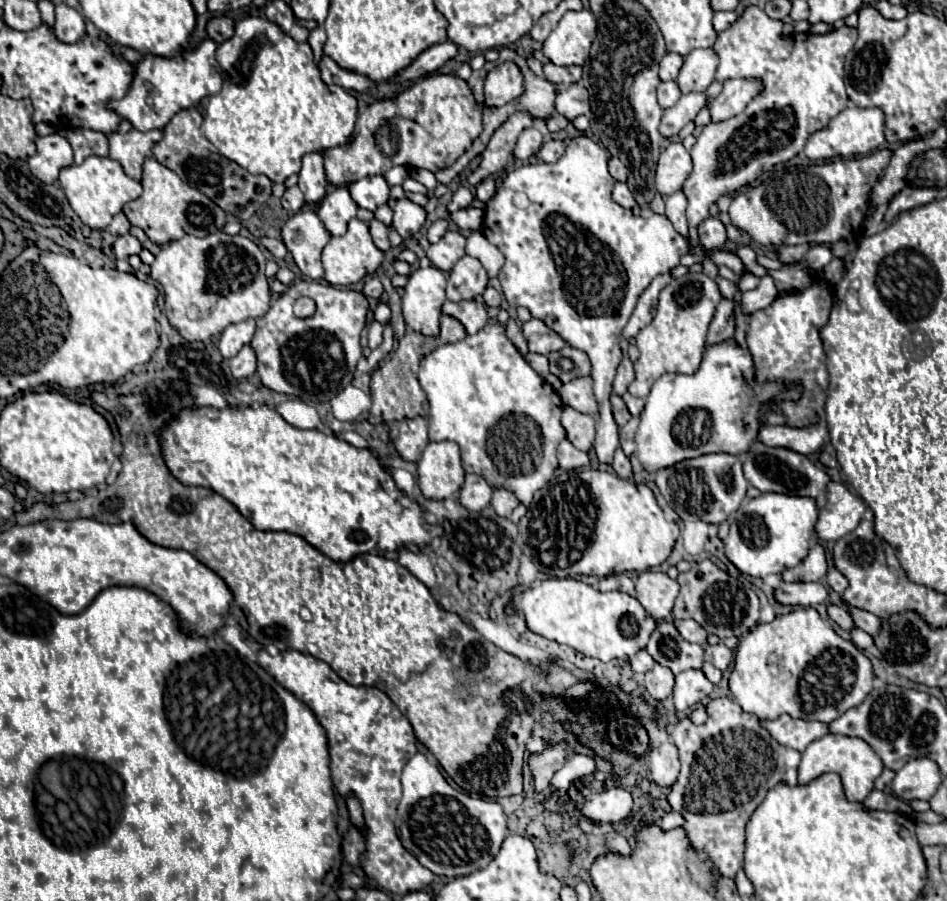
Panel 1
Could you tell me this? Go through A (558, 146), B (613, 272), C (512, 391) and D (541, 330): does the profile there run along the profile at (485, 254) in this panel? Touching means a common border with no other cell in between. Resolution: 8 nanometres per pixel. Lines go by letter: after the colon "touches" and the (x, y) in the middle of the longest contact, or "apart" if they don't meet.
A: apart
B: touches (496, 247)
C: apart
D: apart

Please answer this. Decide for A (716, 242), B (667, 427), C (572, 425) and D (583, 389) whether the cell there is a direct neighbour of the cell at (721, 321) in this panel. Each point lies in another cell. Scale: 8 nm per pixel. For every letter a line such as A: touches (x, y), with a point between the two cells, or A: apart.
A: apart
B: touches (719, 341)
C: apart
D: apart

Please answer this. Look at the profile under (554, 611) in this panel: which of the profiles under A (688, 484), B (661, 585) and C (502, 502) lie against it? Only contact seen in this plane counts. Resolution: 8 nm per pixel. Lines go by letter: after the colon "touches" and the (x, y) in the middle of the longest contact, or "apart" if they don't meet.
A: apart
B: touches (646, 611)
C: apart

